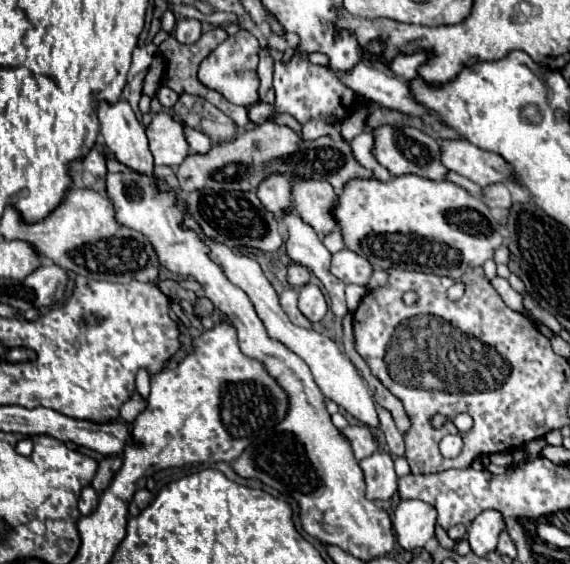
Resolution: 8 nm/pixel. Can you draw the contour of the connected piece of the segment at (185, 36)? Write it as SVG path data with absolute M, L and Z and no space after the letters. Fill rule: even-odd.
M179 20L175 24L175 38L181 42L181 44L195 44L201 36L201 22L199 20Z

